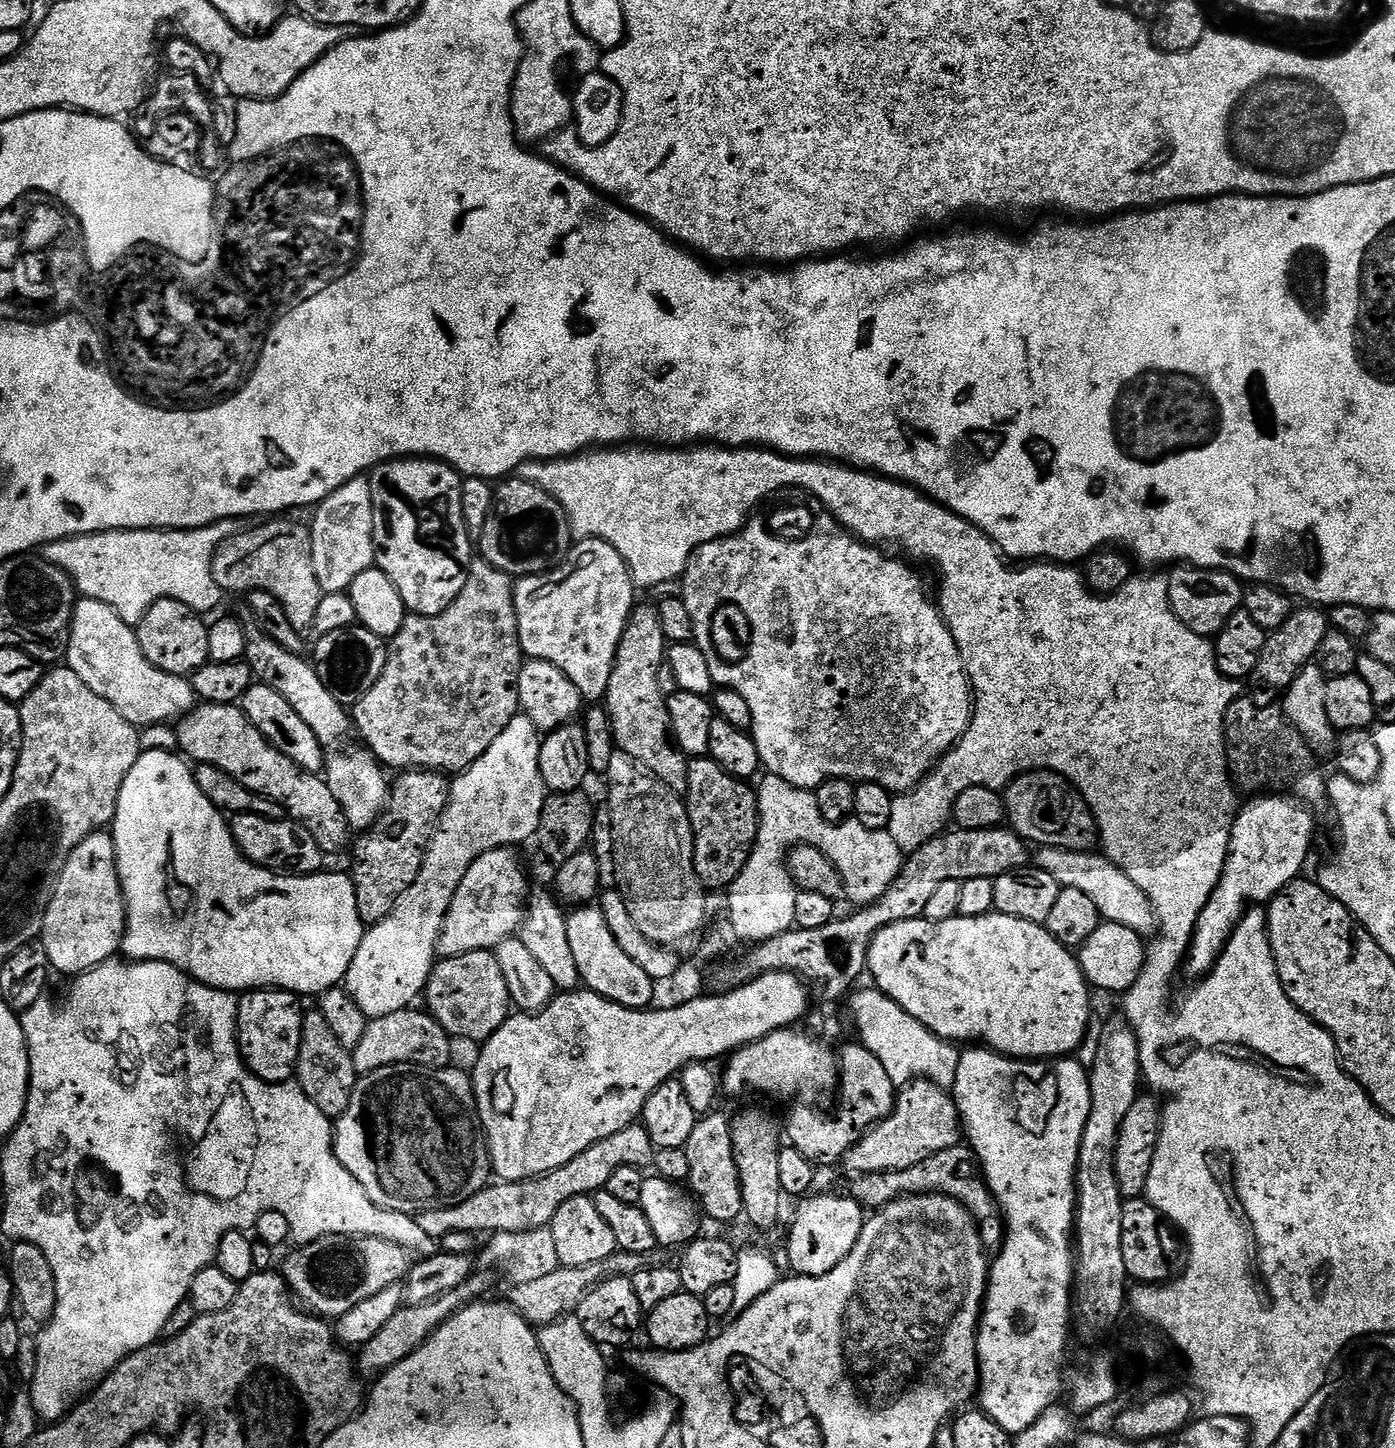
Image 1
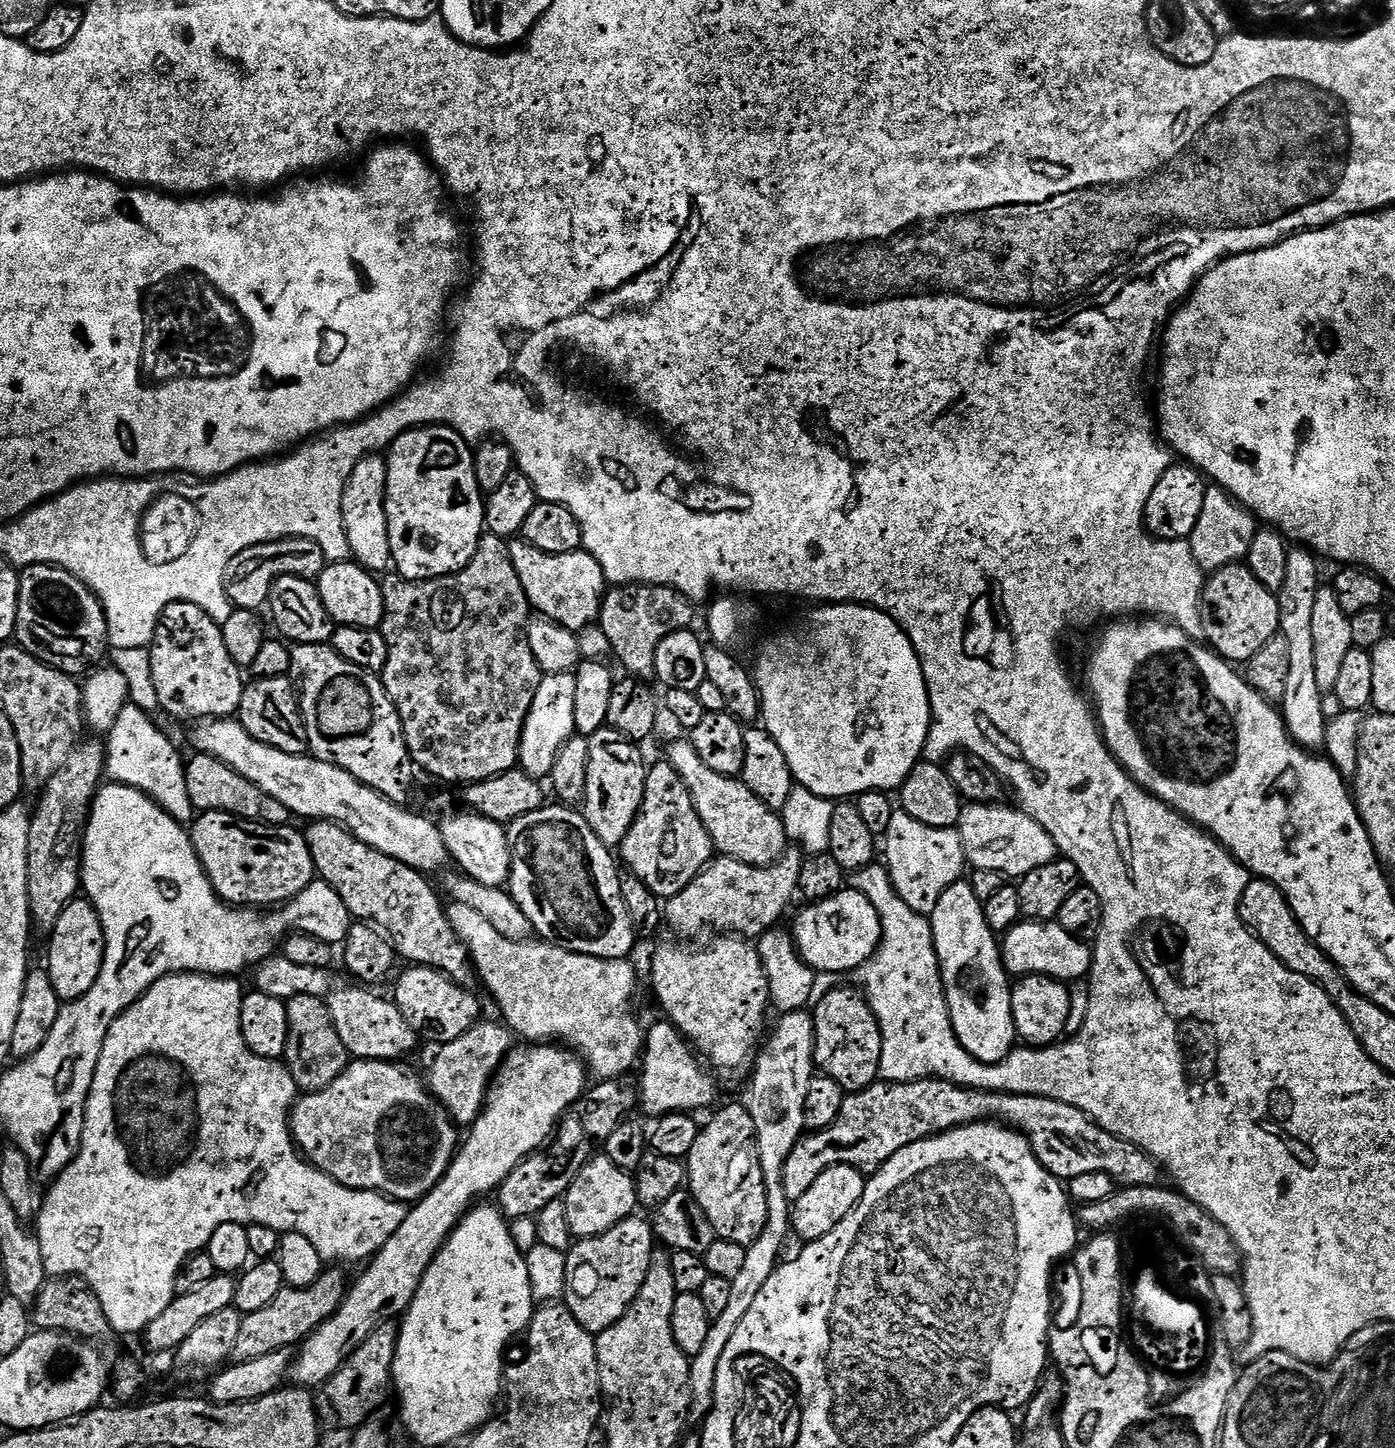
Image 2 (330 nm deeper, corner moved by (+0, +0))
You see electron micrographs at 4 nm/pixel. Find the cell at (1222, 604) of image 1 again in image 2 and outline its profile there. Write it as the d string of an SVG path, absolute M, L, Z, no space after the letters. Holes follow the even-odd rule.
M1208 486L1205 487L1202 498L1202 514L1198 514L1198 522L1195 523L1187 542L1201 572L1211 574L1228 564L1243 561L1257 531L1258 521L1248 509L1242 507L1225 488Z

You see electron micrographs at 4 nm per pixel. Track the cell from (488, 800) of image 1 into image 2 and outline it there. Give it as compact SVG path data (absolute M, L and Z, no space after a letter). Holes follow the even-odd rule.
M553 672L545 675L538 686L538 694L534 694L534 702L526 714L526 722L522 730L520 739L520 758L519 767L528 776L544 778L551 773L554 762L562 750L562 746L568 740L571 740L576 727L574 726L574 686L576 678L572 672Z

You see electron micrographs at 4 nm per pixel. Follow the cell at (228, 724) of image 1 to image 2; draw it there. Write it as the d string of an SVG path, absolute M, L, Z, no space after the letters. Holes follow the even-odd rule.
M318 820L307 826L316 876L332 885L353 921L379 928L401 961L408 960L404 962L421 968L434 968L451 976L456 984L471 985L474 969L466 946L457 941L445 905L440 905L440 896L432 889L428 881L431 879L425 873L374 850L374 846L366 846L366 842L333 820Z

